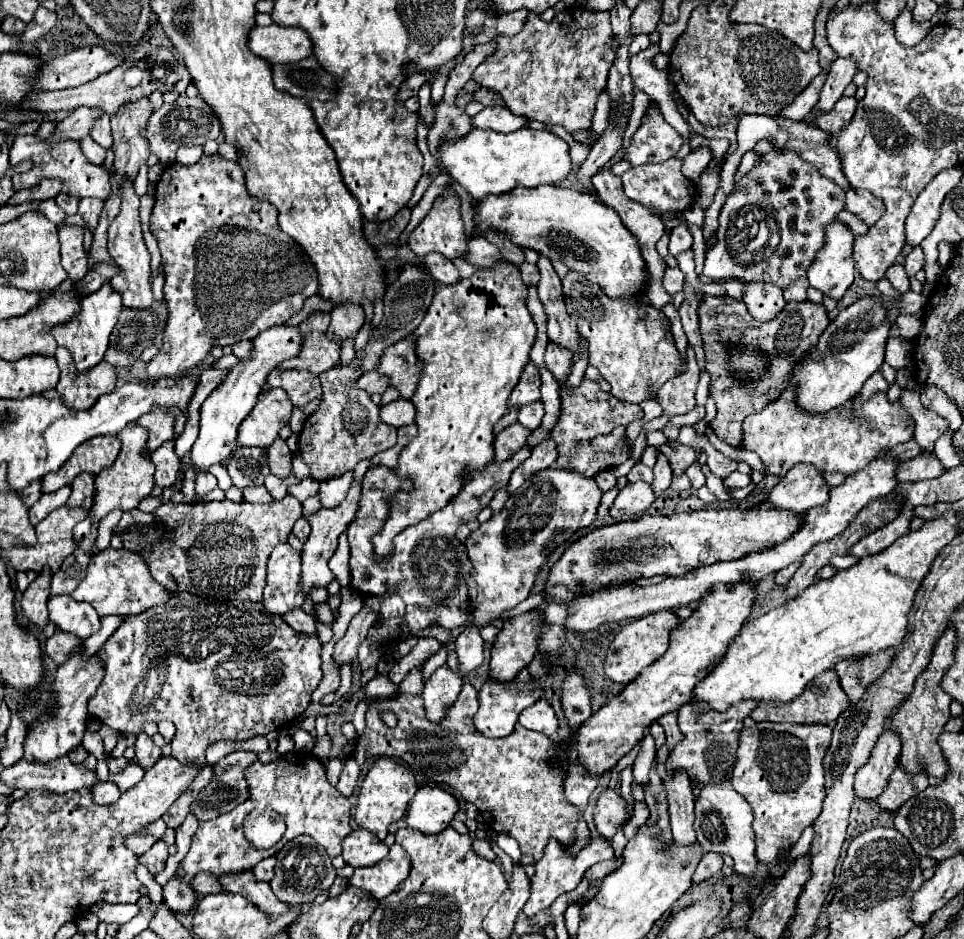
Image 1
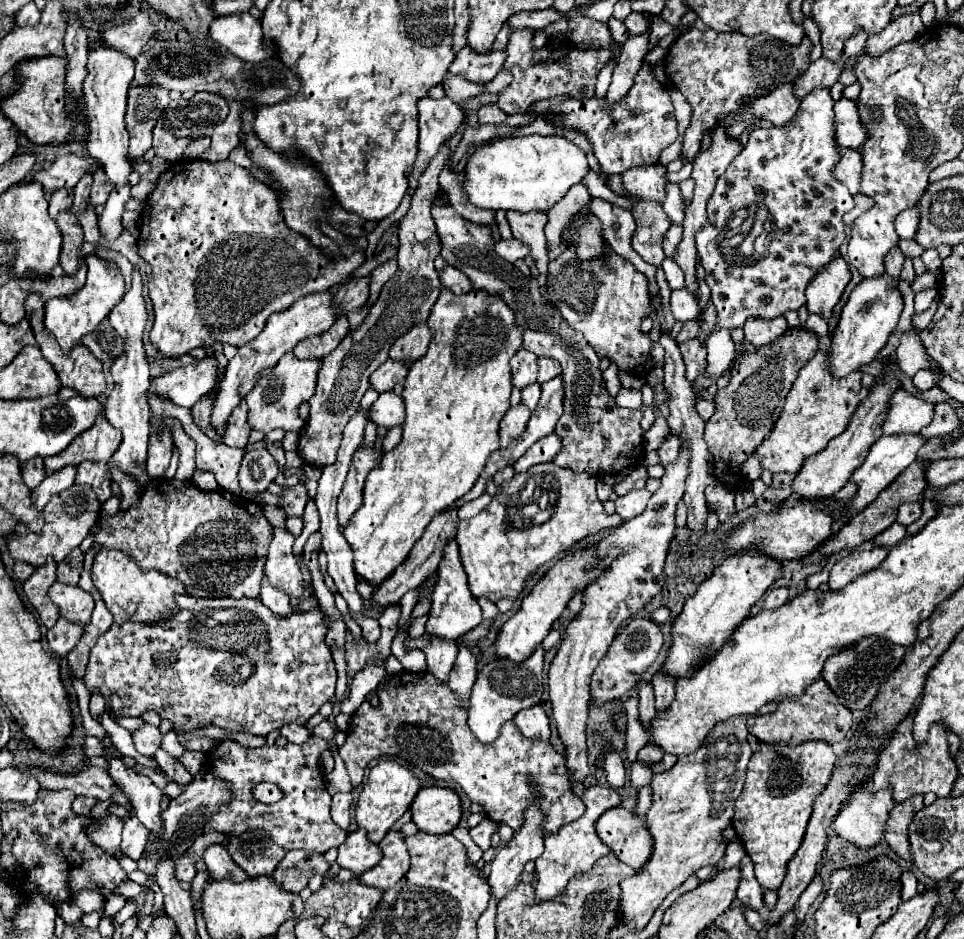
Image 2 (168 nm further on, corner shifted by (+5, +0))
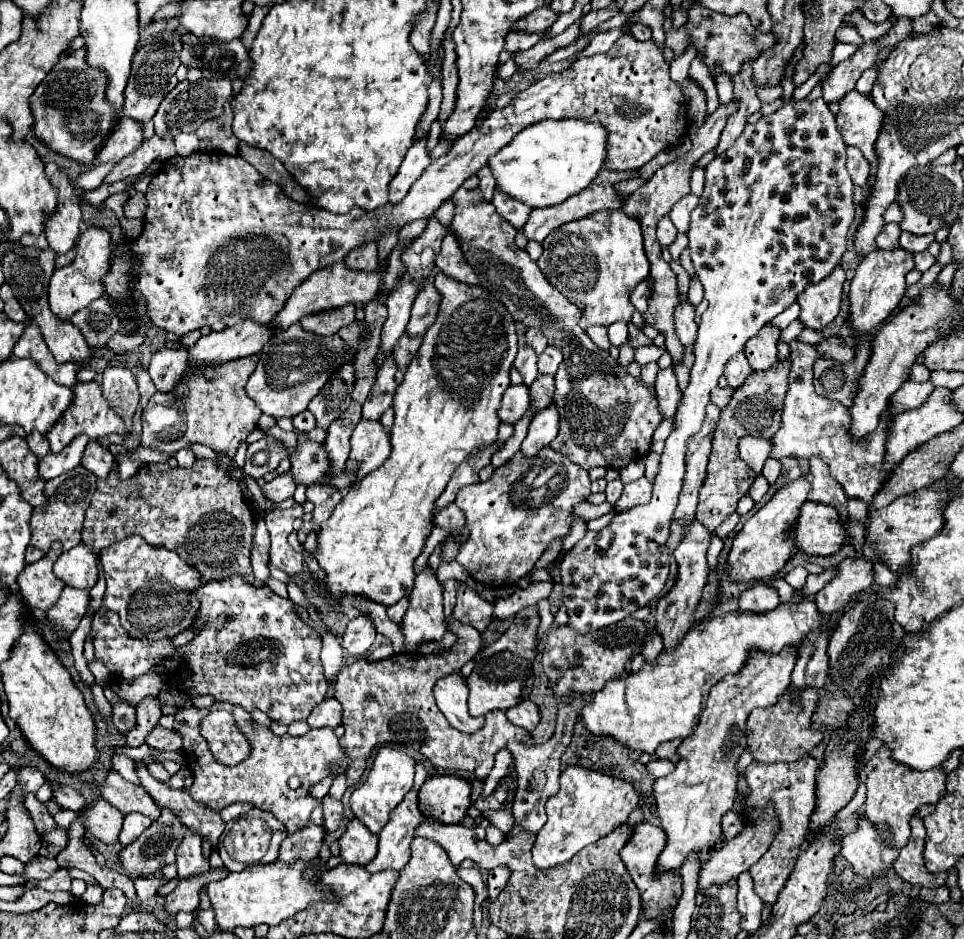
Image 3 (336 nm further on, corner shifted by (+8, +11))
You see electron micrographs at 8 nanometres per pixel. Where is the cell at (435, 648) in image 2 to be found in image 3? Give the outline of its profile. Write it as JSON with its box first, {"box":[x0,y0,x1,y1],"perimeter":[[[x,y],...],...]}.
{"box":[401,565,447,653],"perimeter":[[[427,565],[415,579],[415,587],[409,595],[409,609],[401,623],[406,652],[416,653],[419,641],[441,639],[447,631],[441,593],[443,585]]]}

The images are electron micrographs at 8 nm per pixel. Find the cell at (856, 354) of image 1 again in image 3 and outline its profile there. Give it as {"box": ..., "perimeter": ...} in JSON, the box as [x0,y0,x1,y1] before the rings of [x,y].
{"box":[849,247,915,333],"perimeter":[[[897,247],[893,251],[875,249],[873,253],[867,253],[863,257],[863,261],[857,265],[855,277],[851,281],[851,291],[849,291],[849,299],[851,299],[849,321],[859,333],[871,331],[873,327],[877,327],[881,321],[885,321],[893,313],[893,309],[901,303],[901,299],[907,291],[905,275],[911,269],[915,269],[913,253],[909,253],[901,247]]]}

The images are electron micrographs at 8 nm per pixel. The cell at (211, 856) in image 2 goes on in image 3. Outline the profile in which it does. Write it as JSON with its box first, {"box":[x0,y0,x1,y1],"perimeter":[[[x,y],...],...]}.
{"box":[135,765,225,847],"perimeter":[[[135,765],[137,775],[141,779],[141,787],[155,799],[159,807],[165,807],[189,827],[201,833],[203,839],[209,839],[209,843],[215,847],[219,843],[219,835],[225,829],[225,821],[221,815],[207,805],[197,805],[187,789],[173,789],[169,783],[161,783],[147,771],[147,765]]]}

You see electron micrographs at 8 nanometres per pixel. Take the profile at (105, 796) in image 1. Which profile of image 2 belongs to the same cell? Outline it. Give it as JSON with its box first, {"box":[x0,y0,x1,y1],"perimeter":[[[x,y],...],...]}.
{"box":[72,796,98,814],"perimeter":[[[76,796],[76,800],[72,802],[72,810],[76,814],[90,814],[90,810],[98,804],[98,800],[92,798],[84,798],[84,796]]]}

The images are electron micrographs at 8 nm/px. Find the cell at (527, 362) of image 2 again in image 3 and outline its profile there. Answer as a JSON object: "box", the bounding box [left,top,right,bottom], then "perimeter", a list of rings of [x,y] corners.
{"box":[525,327,547,355],"perimeter":[[[531,327],[531,329],[527,329],[525,337],[527,337],[527,343],[535,349],[535,353],[537,353],[537,355],[545,351],[545,347],[547,347],[547,339],[545,339],[545,335],[541,333],[541,329]]]}

